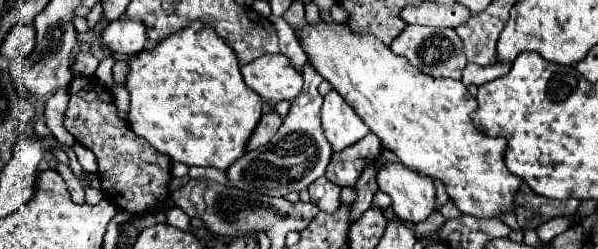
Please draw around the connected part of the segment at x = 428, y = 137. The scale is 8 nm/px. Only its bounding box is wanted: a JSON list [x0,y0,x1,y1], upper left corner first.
[295,22,523,224]

